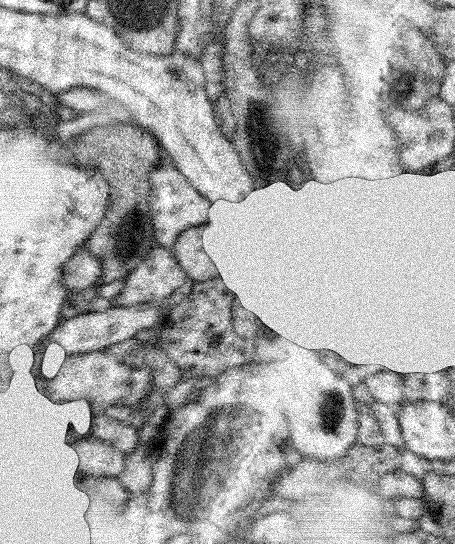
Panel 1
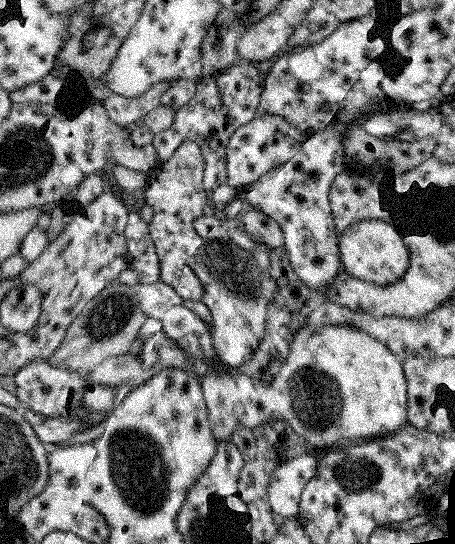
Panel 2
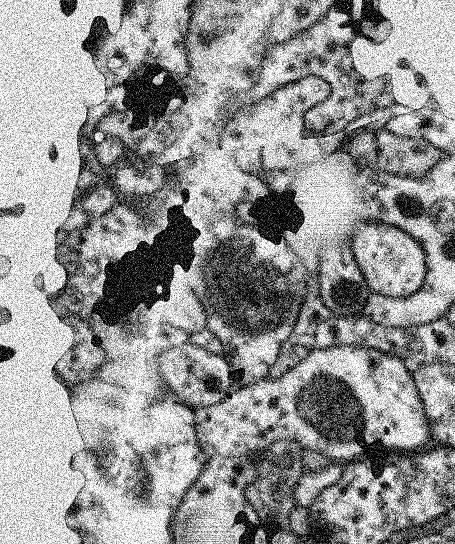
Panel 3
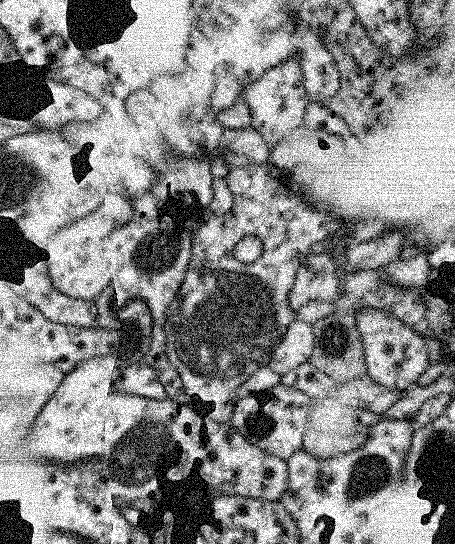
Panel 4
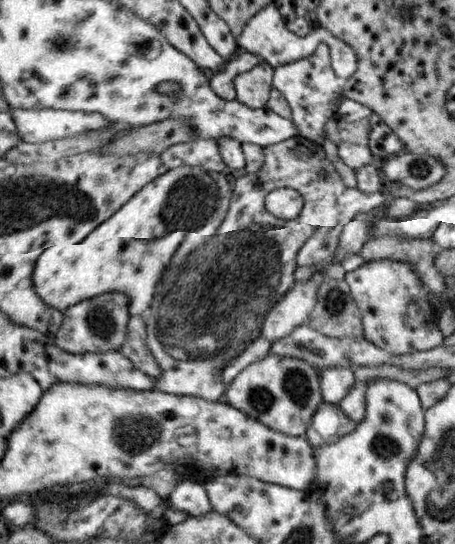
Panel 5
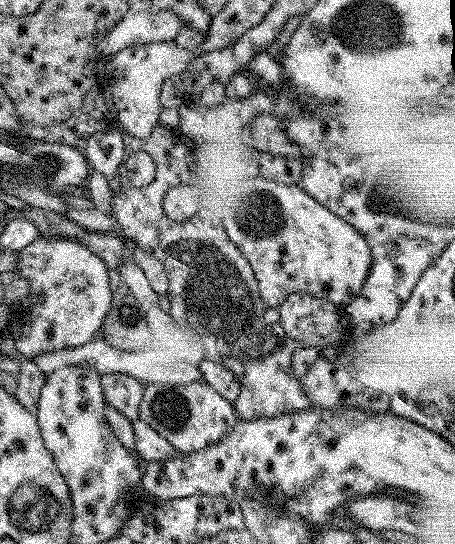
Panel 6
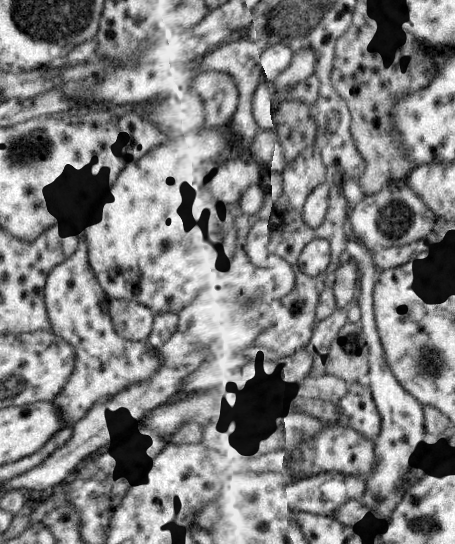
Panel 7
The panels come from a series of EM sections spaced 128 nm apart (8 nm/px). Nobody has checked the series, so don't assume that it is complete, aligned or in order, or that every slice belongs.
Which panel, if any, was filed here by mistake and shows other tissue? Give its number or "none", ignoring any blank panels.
1

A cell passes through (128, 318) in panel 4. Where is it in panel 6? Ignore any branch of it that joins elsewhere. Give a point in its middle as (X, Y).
(306, 318)

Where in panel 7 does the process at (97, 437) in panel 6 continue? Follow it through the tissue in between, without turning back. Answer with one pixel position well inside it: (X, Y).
(399, 443)

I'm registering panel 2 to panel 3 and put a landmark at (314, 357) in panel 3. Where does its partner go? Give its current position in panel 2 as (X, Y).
(298, 353)

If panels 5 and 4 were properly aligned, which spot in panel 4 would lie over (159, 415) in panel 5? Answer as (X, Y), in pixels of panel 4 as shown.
(167, 435)

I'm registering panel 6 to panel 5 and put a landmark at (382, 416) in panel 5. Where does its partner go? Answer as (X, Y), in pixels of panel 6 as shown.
(85, 419)

